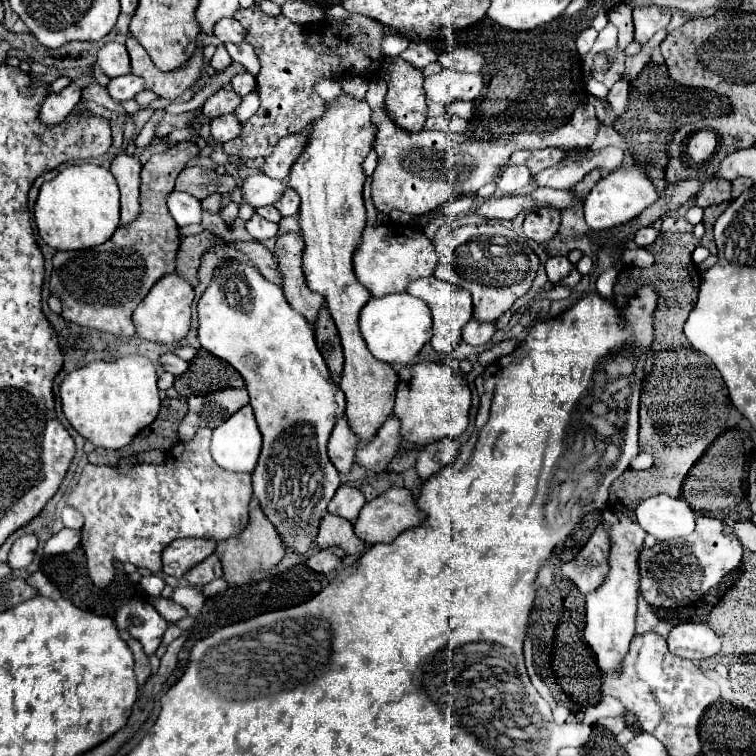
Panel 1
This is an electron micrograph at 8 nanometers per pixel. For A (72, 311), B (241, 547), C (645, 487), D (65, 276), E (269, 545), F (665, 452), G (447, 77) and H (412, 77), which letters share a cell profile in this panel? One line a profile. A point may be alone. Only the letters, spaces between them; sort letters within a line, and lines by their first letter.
A D
B E
C F
G
H

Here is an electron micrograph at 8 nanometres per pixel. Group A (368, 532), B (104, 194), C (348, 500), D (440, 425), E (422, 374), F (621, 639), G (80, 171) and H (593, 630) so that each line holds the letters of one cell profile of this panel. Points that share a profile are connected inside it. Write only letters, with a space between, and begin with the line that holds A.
A
B G
C
D E
F H

